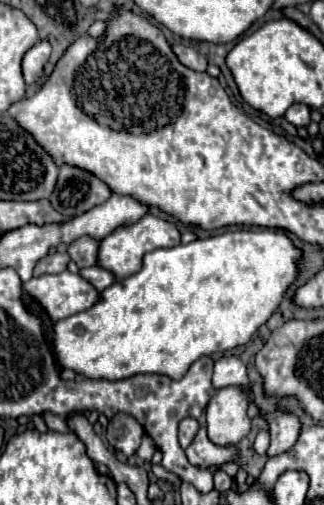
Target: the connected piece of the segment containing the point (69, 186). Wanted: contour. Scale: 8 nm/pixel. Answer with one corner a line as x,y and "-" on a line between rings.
62,165
50,203
54,203
58,211
66,211
66,215
80,215
82,211
102,205
110,195
108,185
96,175
72,165

